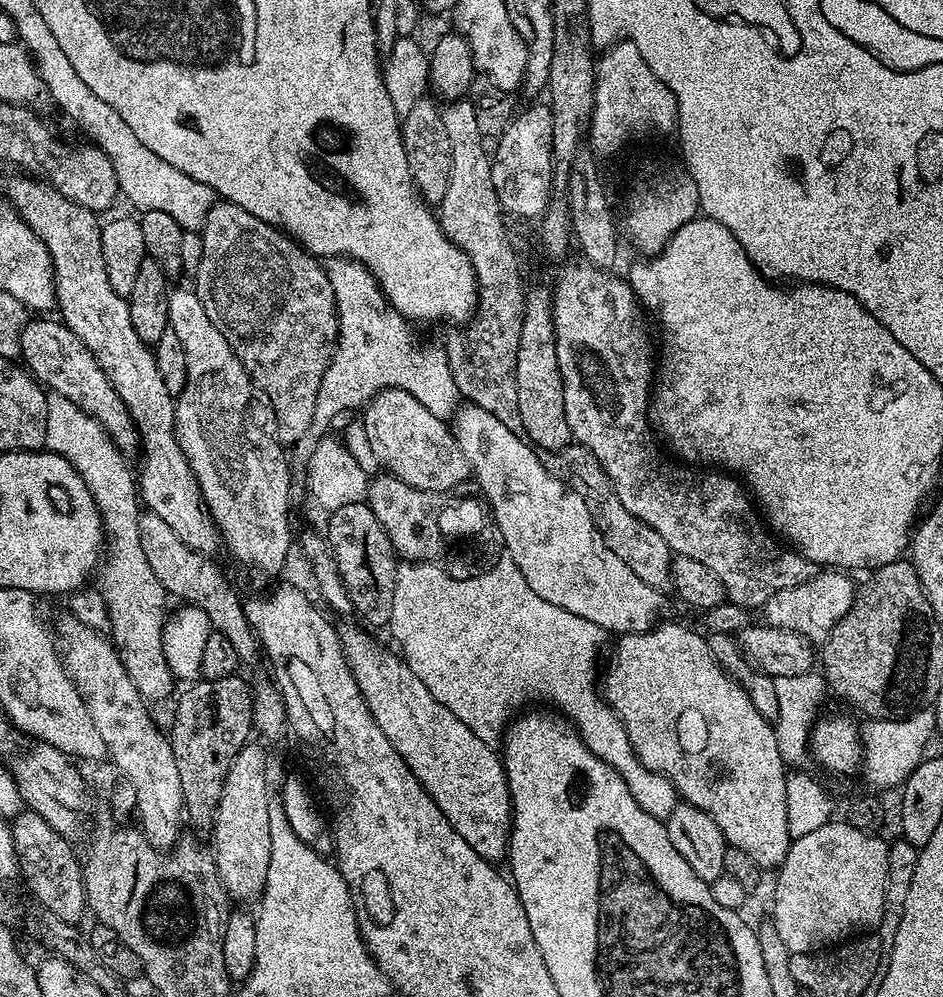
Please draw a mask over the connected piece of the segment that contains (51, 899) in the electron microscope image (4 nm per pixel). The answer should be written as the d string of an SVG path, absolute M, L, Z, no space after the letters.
M28 810L11 821L14 850L19 875L24 875L32 896L39 907L50 910L54 918L67 924L79 925L84 912L89 911L88 895L84 892L84 873L78 852L73 845L50 822L46 822L35 812Z

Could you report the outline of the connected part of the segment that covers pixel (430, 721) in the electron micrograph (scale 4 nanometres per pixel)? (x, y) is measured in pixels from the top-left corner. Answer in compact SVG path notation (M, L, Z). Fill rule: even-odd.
M360 628L343 629L340 642L344 646L346 662L354 674L354 682L358 682L358 690L362 690L366 706L370 706L370 714L374 714L374 722L378 722L382 734L390 738L390 746L402 754L406 766L410 766L414 778L418 778L418 782L430 794L450 826L454 826L454 830L458 830L458 834L462 834L462 838L466 838L468 845L482 858L493 862L503 861L508 855L508 843L512 837L512 795L501 753L493 745L482 742L482 738L478 738L478 734L474 734L474 730L462 722L462 718L446 710L446 706L442 706L442 702L438 702L438 698L426 690L418 674L410 670L403 655L397 654L391 647L383 648L370 633L363 632L368 630Z

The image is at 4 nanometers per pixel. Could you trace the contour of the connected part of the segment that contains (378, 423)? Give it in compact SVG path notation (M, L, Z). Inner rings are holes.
M397 388L381 389L381 392L368 402L365 407L362 421L365 424L369 443L376 455L379 465L385 473L398 477L402 482L414 486L418 490L427 492L451 493L464 479L472 476L472 467L466 462L462 450L456 441L456 433L451 427L448 428L441 417L430 414L414 394Z

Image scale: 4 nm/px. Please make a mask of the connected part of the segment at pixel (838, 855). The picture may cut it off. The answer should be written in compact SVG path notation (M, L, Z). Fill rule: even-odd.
M829 822L810 834L802 834L793 839L786 858L775 873L776 893L772 896L770 916L770 923L778 930L788 952L816 954L857 934L871 933L883 925L886 915L884 895L888 885L888 844L878 837L879 835L858 830L847 822Z

